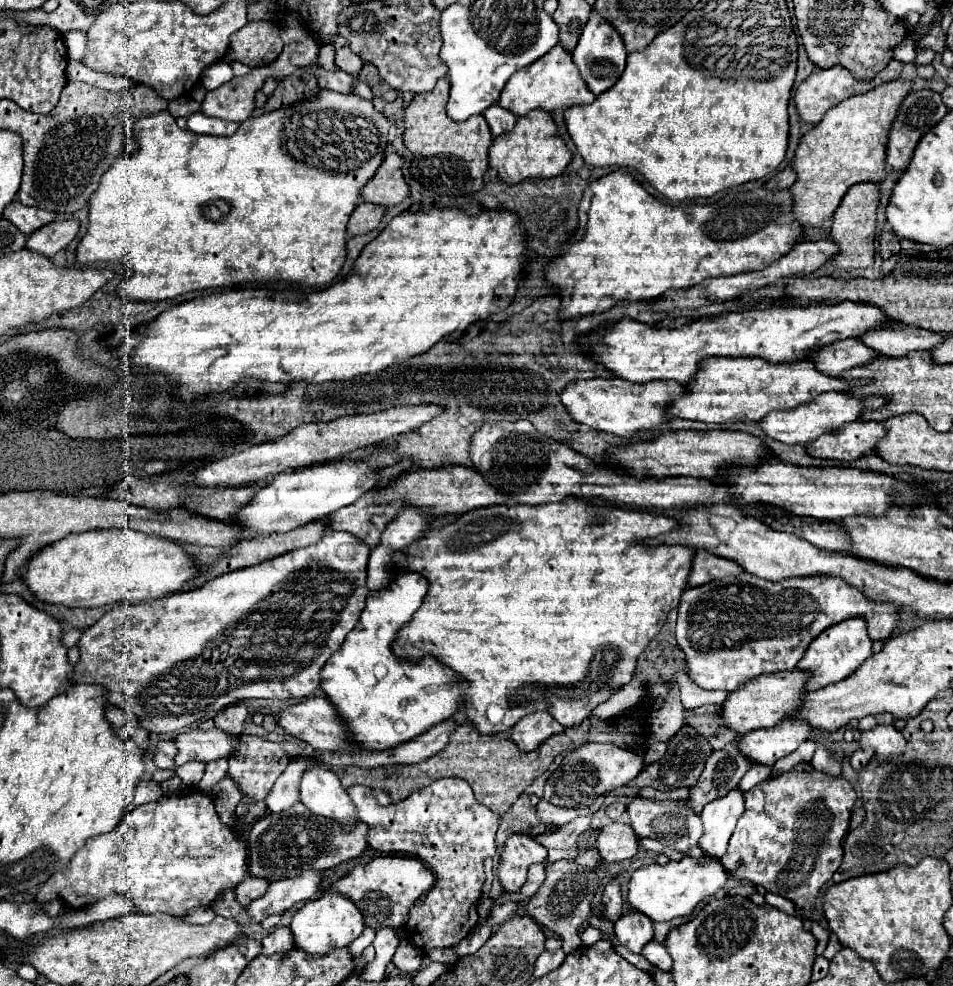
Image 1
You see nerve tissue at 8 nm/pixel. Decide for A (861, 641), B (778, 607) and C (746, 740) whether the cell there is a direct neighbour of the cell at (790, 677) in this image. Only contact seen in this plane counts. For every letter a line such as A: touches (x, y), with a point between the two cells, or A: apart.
A: touches (807, 679)
B: touches (761, 675)
C: touches (767, 727)

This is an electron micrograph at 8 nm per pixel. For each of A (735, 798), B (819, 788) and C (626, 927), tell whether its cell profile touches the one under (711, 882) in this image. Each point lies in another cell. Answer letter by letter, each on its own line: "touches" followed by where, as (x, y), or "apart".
A: touches (712, 857)
B: touches (724, 867)
C: touches (644, 915)

